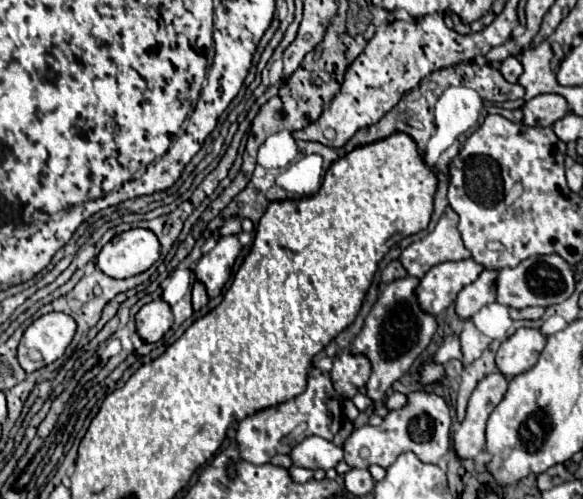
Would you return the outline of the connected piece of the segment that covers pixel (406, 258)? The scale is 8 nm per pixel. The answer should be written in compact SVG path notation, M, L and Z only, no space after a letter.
M454 210L444 212L438 220L436 228L418 242L412 242L400 254L400 262L406 268L408 276L422 278L426 270L442 262L456 262L472 258L472 254L462 246L462 238L458 234L458 214Z

